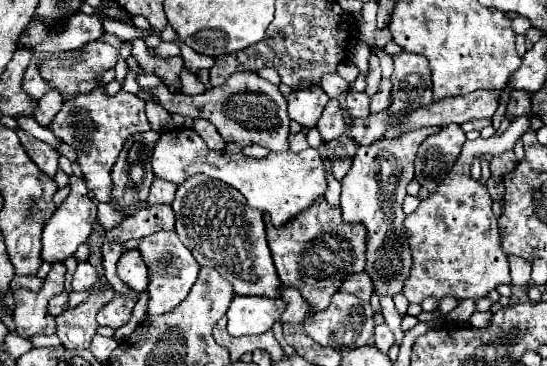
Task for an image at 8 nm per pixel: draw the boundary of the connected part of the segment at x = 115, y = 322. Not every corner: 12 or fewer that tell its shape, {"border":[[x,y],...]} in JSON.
{"border":[[122,294],[98,310],[100,326],[120,328],[136,300]]}

